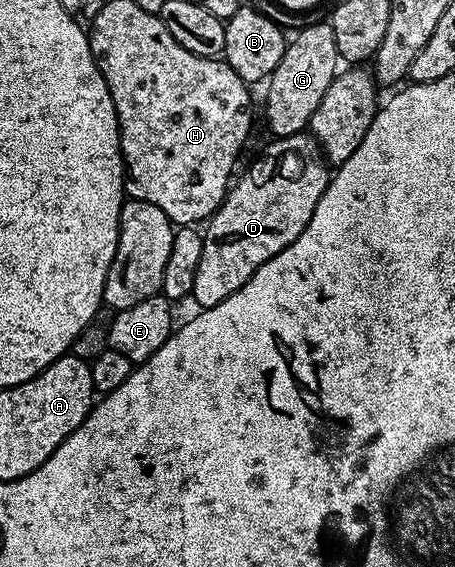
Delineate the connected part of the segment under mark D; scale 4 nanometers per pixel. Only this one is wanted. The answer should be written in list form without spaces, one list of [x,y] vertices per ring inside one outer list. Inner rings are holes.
[[[295,133],[293,137],[281,137],[271,143],[273,151],[284,153],[284,158],[277,165],[260,161],[245,177],[237,176],[220,208],[212,214],[203,230],[202,259],[198,259],[198,271],[194,274],[194,287],[190,294],[191,300],[196,300],[200,309],[214,307],[222,303],[222,299],[234,295],[234,291],[238,291],[238,287],[242,287],[246,279],[250,279],[250,275],[254,275],[254,271],[262,267],[262,263],[274,259],[278,251],[290,247],[290,243],[294,243],[294,239],[302,235],[306,223],[310,223],[314,207],[318,207],[318,199],[326,191],[330,180],[330,166],[320,152],[320,145],[315,137]]]

